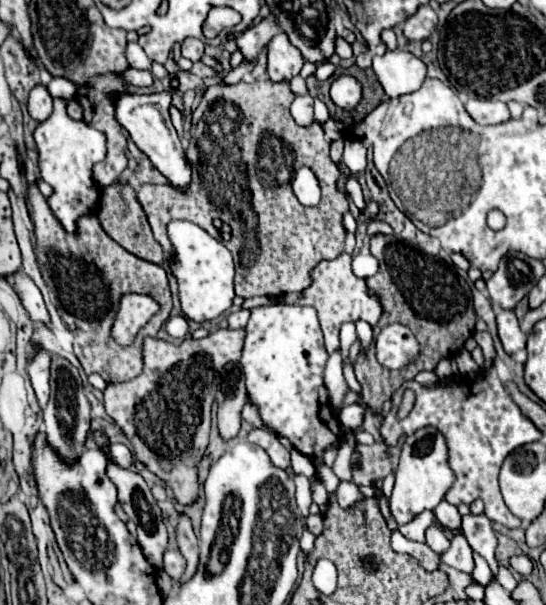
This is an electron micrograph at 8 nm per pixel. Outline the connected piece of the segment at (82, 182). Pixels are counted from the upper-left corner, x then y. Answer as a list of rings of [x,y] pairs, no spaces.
[[[54,99],[54,113],[36,127],[34,141],[38,147],[40,177],[54,187],[48,205],[66,231],[74,231],[78,217],[88,215],[90,211],[96,213],[100,207],[100,191],[92,179],[92,165],[106,157],[106,137],[84,121],[70,119],[66,113],[66,101]]]

